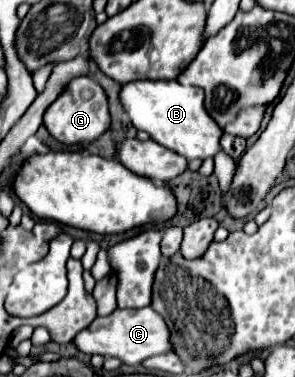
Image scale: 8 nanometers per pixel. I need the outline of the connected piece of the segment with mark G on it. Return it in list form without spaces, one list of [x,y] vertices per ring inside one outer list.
[[[89,76],[73,78],[65,90],[57,96],[53,104],[43,114],[43,124],[49,130],[53,138],[57,138],[61,144],[75,146],[75,144],[87,144],[95,138],[99,138],[105,130],[109,130],[109,108],[107,108],[107,96],[103,88]]]

